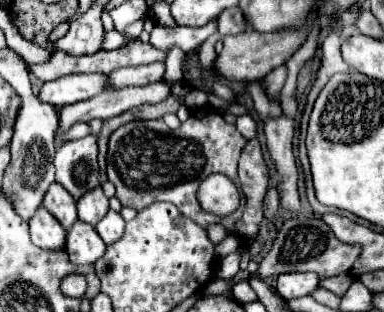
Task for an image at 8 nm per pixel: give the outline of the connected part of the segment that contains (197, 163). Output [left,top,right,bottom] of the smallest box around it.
[107,110,247,234]

